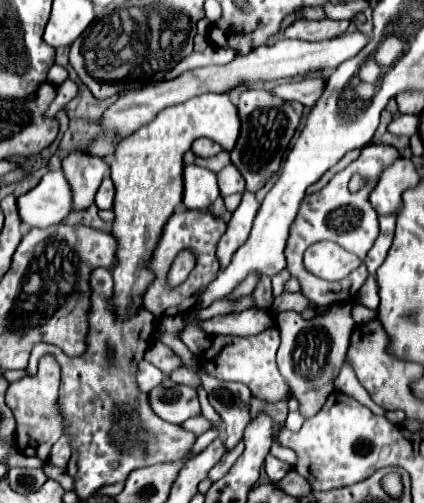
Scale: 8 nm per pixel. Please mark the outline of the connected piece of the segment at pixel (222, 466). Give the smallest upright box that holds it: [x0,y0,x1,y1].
[208,443,244,481]

